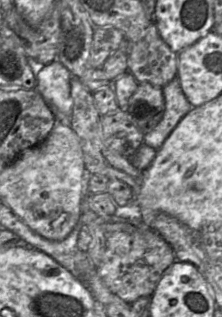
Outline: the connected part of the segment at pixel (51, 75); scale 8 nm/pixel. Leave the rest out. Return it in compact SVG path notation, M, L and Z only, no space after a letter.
M58 60L43 65L36 76L36 90L46 103L69 117L72 114L73 107L71 78L70 71Z

